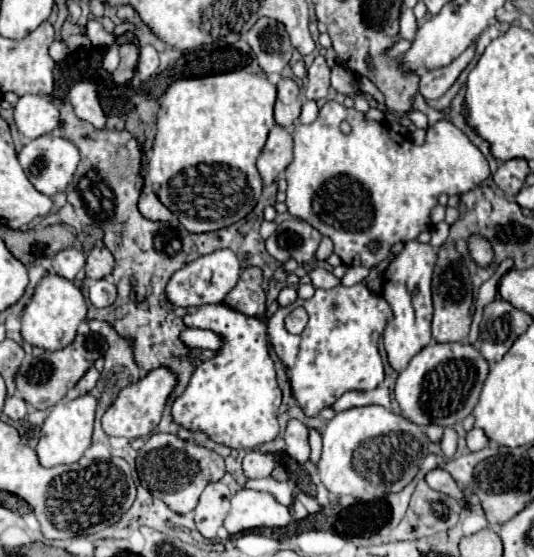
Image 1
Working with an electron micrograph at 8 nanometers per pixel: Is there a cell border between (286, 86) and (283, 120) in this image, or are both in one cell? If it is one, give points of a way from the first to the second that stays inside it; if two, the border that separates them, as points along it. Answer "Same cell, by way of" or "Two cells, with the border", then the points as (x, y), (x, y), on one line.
Same cell, by way of (286, 96), (291, 107)

